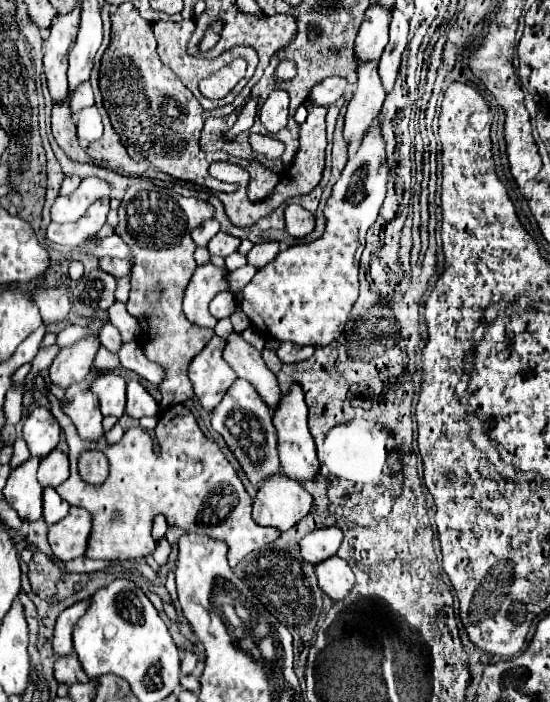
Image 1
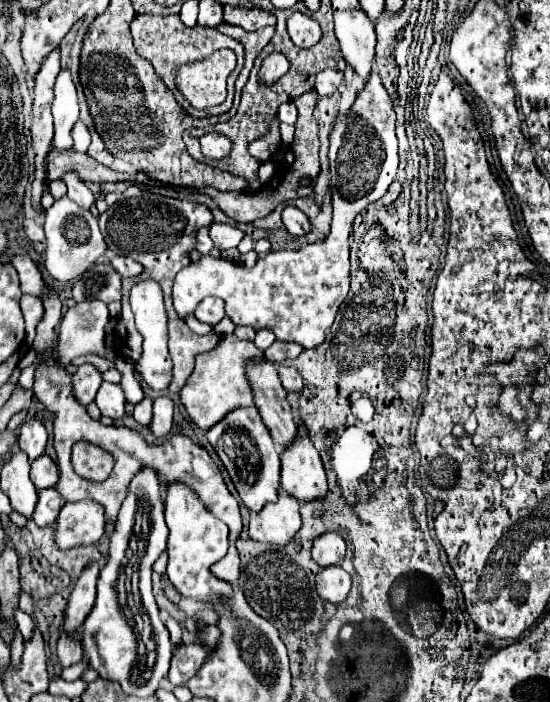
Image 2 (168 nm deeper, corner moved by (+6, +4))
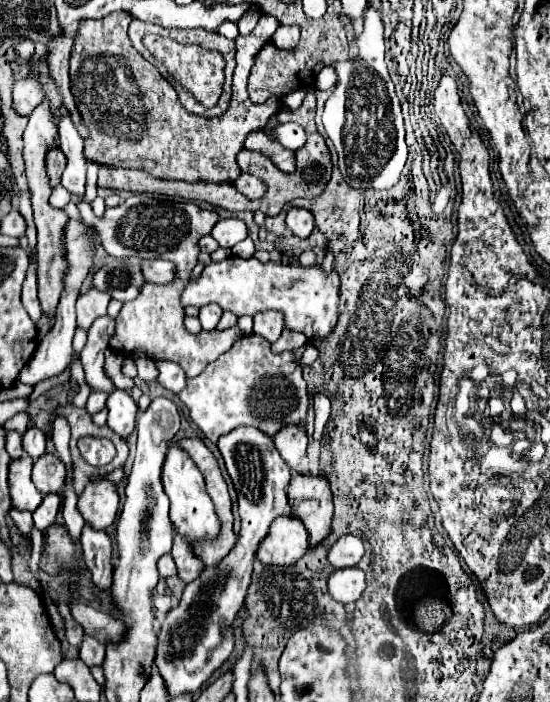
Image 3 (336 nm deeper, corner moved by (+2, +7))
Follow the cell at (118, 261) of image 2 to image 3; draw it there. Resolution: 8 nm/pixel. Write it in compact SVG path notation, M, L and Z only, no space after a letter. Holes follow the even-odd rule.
M146 260L142 264L142 272L144 272L144 278L154 284L170 284L176 274L174 264L166 260Z

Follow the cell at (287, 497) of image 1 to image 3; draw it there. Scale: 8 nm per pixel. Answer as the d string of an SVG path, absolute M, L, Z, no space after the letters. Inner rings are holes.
M280 516L270 526L270 534L262 540L258 548L258 560L264 566L292 566L306 554L308 534L302 522L296 518Z

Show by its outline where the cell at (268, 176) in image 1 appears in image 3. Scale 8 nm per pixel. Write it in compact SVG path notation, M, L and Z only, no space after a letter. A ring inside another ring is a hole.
M112 12L112 14L108 14L106 18L100 18L100 20L84 20L84 22L78 26L78 32L76 32L76 38L74 38L72 56L70 56L70 88L72 88L72 96L74 96L74 102L76 102L76 108L78 108L80 116L82 116L82 122L84 122L86 128L88 128L88 138L84 140L84 156L86 156L86 160L88 160L88 162L96 162L96 164L104 164L104 166L110 166L110 168L134 168L134 170L144 170L144 172L152 174L154 178L164 178L164 180L232 184L232 182L240 176L240 168L238 168L238 164L236 164L236 156L238 156L238 152L242 150L246 136L248 136L252 130L264 130L266 124L268 124L268 120L280 110L280 100L278 97L270 97L266 101L266 104L252 104L250 98L248 98L248 92L246 92L246 80L248 80L250 68L252 68L252 64L254 64L254 54L258 54L258 50L266 44L266 40L272 38L272 34L276 32L280 23L273 16L264 14L259 19L258 25L254 28L252 34L248 34L248 36L238 36L238 38L236 38L236 50L238 50L238 54L236 54L236 70L234 70L234 74L236 74L236 92L234 92L232 98L230 98L230 108L228 108L222 116L216 116L214 120L204 120L202 116L188 114L188 112L184 110L184 106L180 104L174 86L156 70L154 64L150 64L148 60L144 60L142 54L138 54L138 52L132 48L130 40L128 40L128 24L130 24L130 20L132 20L132 18L130 18L130 14L126 14L126 12Z

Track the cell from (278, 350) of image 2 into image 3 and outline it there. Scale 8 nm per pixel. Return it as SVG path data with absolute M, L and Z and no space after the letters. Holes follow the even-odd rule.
M282 330L282 336L272 344L272 350L274 350L274 354L280 354L280 352L284 352L284 350L298 350L298 348L302 348L306 344L306 336L304 334L298 334L298 332L294 332L294 330Z

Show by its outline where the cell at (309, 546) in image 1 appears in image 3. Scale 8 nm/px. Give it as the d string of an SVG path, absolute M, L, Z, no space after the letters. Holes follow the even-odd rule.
M342 536L328 552L334 568L354 568L364 556L364 542L360 536Z

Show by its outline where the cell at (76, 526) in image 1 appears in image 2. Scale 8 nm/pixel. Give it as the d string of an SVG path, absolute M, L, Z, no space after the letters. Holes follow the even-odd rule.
M94 501L66 503L58 515L54 529L54 545L62 551L92 545L104 535L104 509Z

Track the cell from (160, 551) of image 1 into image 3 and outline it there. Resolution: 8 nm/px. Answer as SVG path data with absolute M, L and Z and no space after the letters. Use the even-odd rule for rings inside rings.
M164 554L160 560L158 560L158 574L160 578L168 578L168 576L176 576L178 570L174 566L174 560L170 554Z

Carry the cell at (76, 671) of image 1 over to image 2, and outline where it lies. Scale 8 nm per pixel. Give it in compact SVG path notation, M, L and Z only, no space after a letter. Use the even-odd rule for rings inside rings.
M74 631L70 635L62 633L56 645L56 655L58 655L58 663L62 669L76 665L82 661L82 645L80 645L80 635Z

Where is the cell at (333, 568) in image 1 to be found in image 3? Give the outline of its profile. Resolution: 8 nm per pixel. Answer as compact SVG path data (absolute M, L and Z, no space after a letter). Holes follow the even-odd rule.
M342 568L328 578L328 592L342 604L356 602L366 588L364 572L360 568Z

